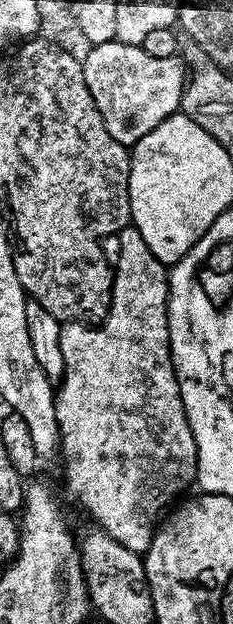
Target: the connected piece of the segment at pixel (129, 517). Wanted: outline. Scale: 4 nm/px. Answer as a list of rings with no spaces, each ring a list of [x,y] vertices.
[[[136,228],[121,229],[118,234],[119,241],[120,250],[116,253],[116,261],[114,257],[112,304],[108,307],[107,317],[103,318],[101,325],[104,326],[101,329],[87,329],[87,324],[84,323],[68,323],[60,330],[64,375],[60,378],[58,388],[55,390],[56,414],[60,432],[59,452],[62,457],[64,453],[64,481],[68,484],[69,495],[74,500],[80,501],[81,507],[100,524],[97,526],[103,532],[109,533],[115,541],[122,543],[122,547],[142,555],[150,547],[152,534],[156,532],[162,514],[177,500],[175,497],[188,484],[196,481],[196,444],[194,435],[190,431],[190,423],[186,419],[178,379],[172,366],[172,347],[168,344],[168,269],[154,255],[154,251],[146,247],[146,239],[142,239],[142,235]]]

